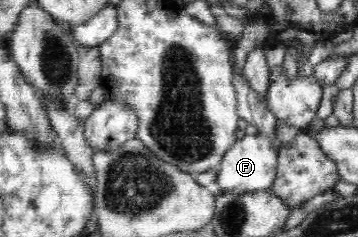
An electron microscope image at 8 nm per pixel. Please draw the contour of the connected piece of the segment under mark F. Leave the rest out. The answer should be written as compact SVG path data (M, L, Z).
M259 133L246 135L242 139L236 140L221 157L221 163L216 171L216 180L220 187L217 195L269 190L276 178L278 150L277 142L273 142L271 138Z

